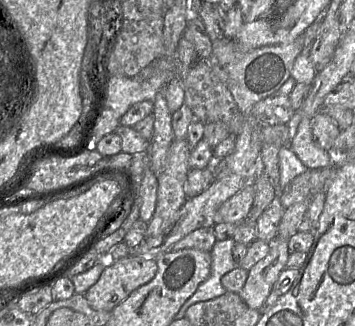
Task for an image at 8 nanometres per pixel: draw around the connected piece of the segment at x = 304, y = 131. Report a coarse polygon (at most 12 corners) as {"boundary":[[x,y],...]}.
{"boundary":[[311,117],[296,124],[290,148],[307,169],[335,167],[313,140]]}

